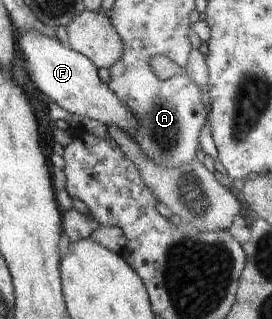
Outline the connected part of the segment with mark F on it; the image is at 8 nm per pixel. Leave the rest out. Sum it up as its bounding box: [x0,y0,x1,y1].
[19,30,138,135]

